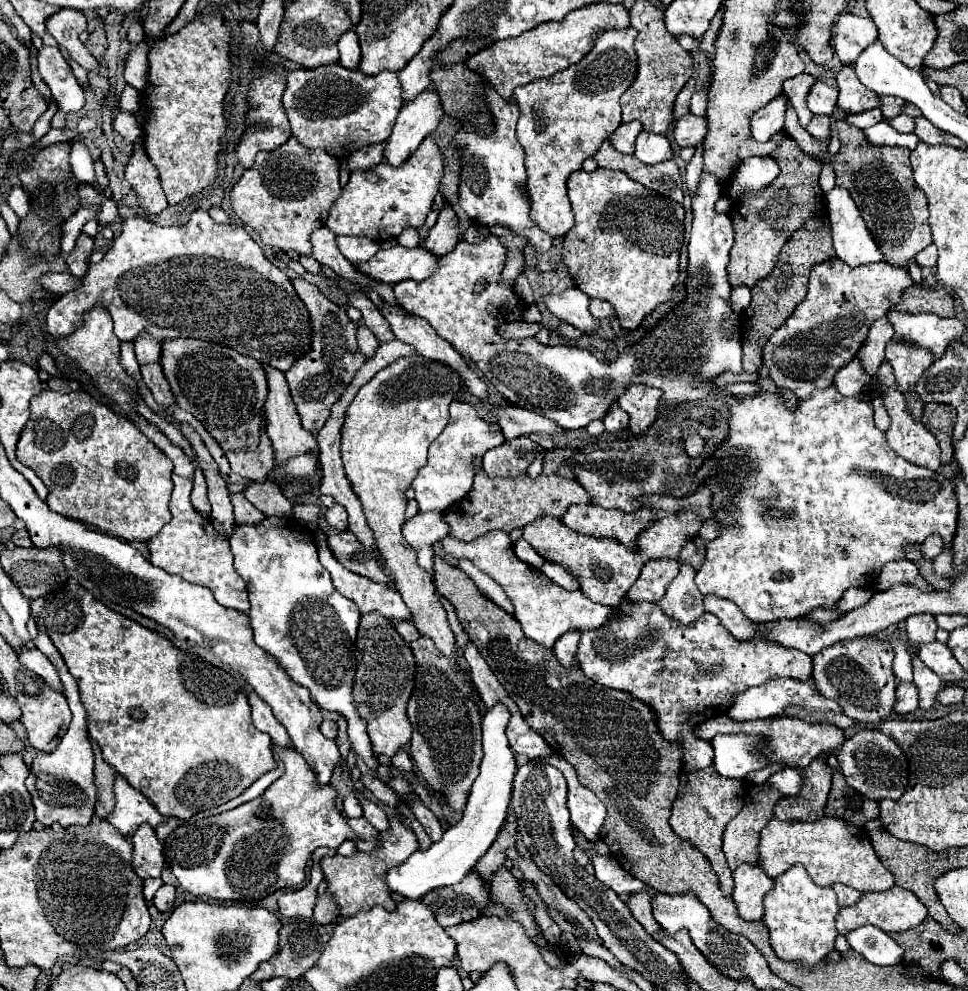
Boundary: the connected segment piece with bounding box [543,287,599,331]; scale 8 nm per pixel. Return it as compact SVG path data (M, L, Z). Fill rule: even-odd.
M573 287L559 295L545 295L545 305L551 309L555 317L581 331L595 331L599 329L599 319L595 319L589 312L590 298Z

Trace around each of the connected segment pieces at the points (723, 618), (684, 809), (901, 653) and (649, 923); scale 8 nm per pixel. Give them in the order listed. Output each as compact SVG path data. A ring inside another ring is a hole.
M707 595L707 597L705 597L705 611L707 611L707 613L713 613L715 617L719 617L719 621L723 623L723 627L725 627L735 639L739 639L739 641L757 639L755 631L757 631L761 625L749 621L735 603L731 603L731 601L727 601L727 599L719 599L719 597Z
M713 767L701 769L699 773L681 773L677 801L673 805L673 813L669 819L673 833L683 841L689 841L709 859L711 869L715 871L719 879L719 887L725 895L733 893L733 875L725 863L721 839L723 839L725 825L741 811L743 795L745 795L743 779L725 779L719 773L715 773Z
M887 629L885 631L879 631L875 633L873 637L879 637L883 641L889 641L889 645L893 647L893 653L895 653L895 659L893 659L893 673L899 681L913 681L913 671L911 671L911 655L905 647L905 643L901 643L897 637L893 637Z
M633 893L629 897L627 905L629 905L633 917L645 927L645 931L655 937L659 933L659 923L651 915L651 897L647 893Z

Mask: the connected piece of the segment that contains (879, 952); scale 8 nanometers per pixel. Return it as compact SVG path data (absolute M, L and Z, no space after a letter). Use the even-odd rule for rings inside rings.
M857 927L845 937L851 949L857 949L857 953L875 965L897 965L903 961L903 951L899 945L877 927Z

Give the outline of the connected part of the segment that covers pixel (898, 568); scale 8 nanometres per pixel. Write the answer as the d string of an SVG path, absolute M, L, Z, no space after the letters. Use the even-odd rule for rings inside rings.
M899 559L899 561L889 561L881 573L879 573L879 579L875 583L875 589L881 591L881 589L889 589L891 585L897 585L897 583L909 583L909 585L919 585L921 589L927 589L927 591L933 591L931 585L927 585L927 581L923 581L919 569L915 569L913 563L909 563L907 559Z

